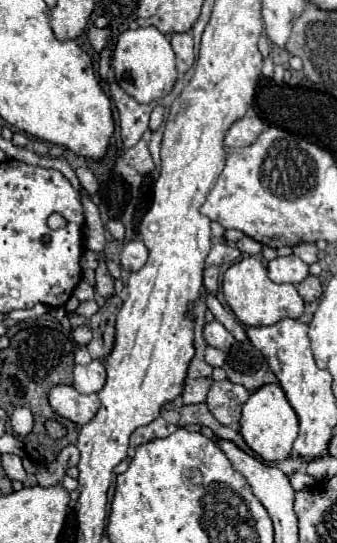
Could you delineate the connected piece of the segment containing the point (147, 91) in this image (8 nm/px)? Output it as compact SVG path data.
M155 26L125 30L117 38L117 44L113 50L113 72L115 72L117 84L141 104L149 104L151 100L159 100L167 96L177 80L175 52L171 48L171 42Z

